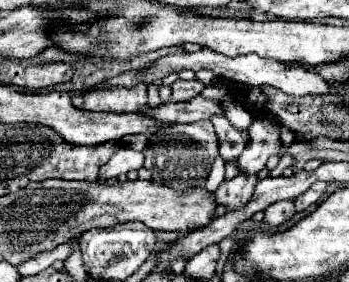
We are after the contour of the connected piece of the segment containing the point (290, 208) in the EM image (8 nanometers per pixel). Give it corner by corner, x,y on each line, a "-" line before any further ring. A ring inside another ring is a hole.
281,200
281,202
275,202
273,206
269,206
265,210
265,222
271,226
279,226
285,220
289,220
293,214
295,214
293,200

